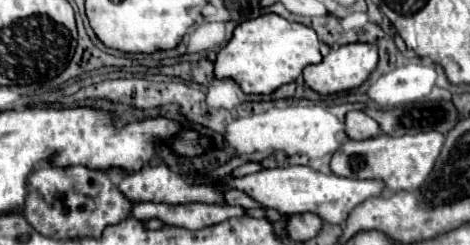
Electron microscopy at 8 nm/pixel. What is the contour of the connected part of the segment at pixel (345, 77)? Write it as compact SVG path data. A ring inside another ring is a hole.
M351 43L351 45L343 45L343 47L333 47L331 53L327 57L323 57L321 63L307 65L303 69L303 77L305 77L305 83L321 95L349 91L349 89L359 87L371 75L371 71L377 67L377 59L379 59L377 45L371 45L371 43Z

